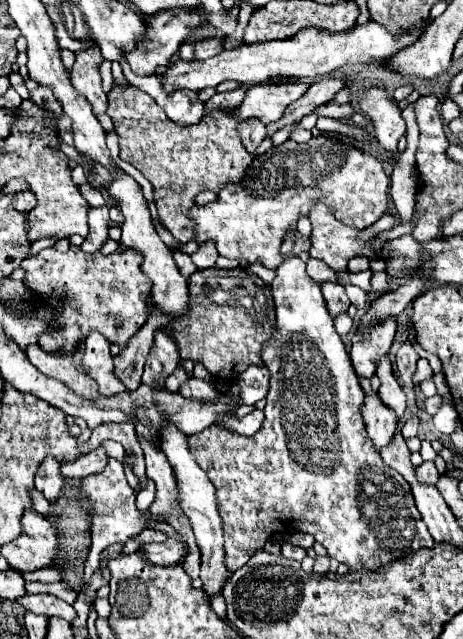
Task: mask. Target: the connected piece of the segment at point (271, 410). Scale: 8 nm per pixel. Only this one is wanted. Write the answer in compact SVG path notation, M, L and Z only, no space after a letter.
M289 232L281 244L281 256L283 256L283 264L275 270L277 276L271 284L271 292L273 292L273 300L275 300L275 312L277 312L277 320L275 320L275 334L273 334L273 342L269 340L265 344L265 350L263 350L263 360L265 360L265 366L269 368L271 372L271 388L269 388L269 394L267 394L267 406L265 406L265 420L259 428L259 432L255 436L247 437L237 434L237 432L231 432L231 430L225 430L225 428L219 428L219 426L211 426L211 428L205 428L203 432L197 432L195 436L189 436L189 446L195 454L195 460L197 464L207 472L209 480L213 482L215 490L217 490L217 504L219 504L219 514L223 518L223 530L225 530L225 566L235 572L239 570L243 564L247 564L247 560L263 550L265 542L273 536L273 534L283 534L283 532L289 532L289 530L297 530L297 532L307 532L311 534L321 546L325 546L327 554L343 564L349 566L349 570L375 570L375 568L381 568L383 564L389 564L391 560L399 560L419 548L431 548L435 542L431 540L431 534L427 532L427 526L423 524L421 516L419 516L419 510L415 508L415 500L411 496L411 486L407 484L407 480L403 480L403 476L399 476L395 470L387 470L387 466L383 464L381 456L373 450L371 446L371 440L367 438L367 432L365 432L365 424L363 424L363 414L361 414L361 408L363 408L363 400L365 400L365 394L359 386L359 380L353 372L353 364L349 360L349 352L345 350L343 342L341 342L341 336L337 334L335 326L333 326L333 320L331 320L331 314L327 312L327 302L323 300L323 294L321 294L321 286L307 274L307 264L293 254L293 246L295 246L295 238L297 234L295 232Z

